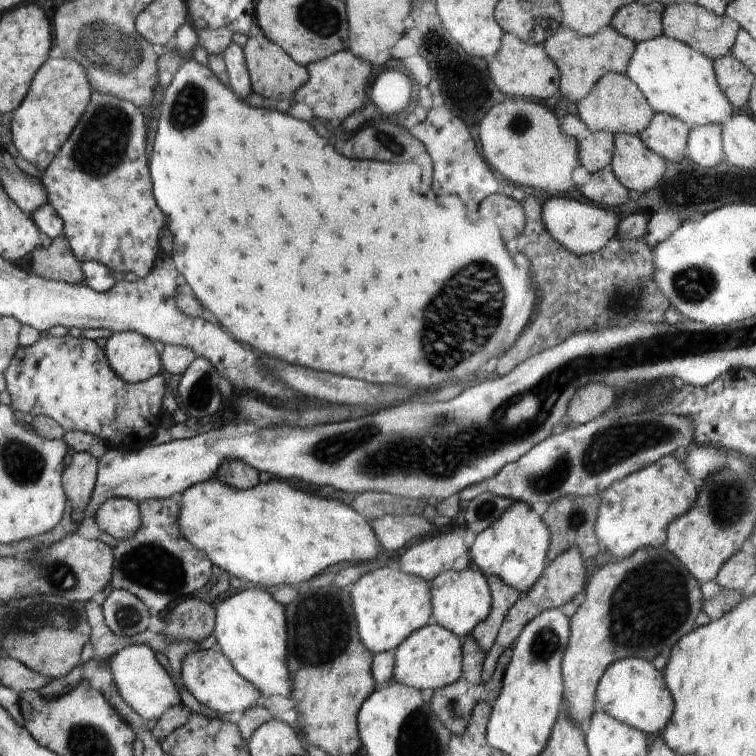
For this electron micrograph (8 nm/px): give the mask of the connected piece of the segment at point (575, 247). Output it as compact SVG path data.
M554 196L544 202L542 206L541 214L545 228L568 251L574 253L596 253L617 236L617 229L621 222L619 216L614 214L614 212L598 208L595 204Z

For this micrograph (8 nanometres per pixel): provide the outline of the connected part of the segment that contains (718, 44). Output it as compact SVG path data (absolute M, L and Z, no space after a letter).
M676 2L667 5L661 17L663 35L678 40L698 53L712 60L730 54L741 27L730 18L715 16L712 12L701 8L696 3Z

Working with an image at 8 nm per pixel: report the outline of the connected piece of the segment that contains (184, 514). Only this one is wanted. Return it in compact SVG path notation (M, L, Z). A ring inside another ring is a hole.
M213 477L207 482L188 488L179 498L181 510L179 515L180 529L178 531L180 535L186 537L195 548L201 549L209 557L209 560L222 571L229 573L231 577L245 578L252 584L262 584L262 586L290 584L290 586L294 586L294 584L300 584L304 580L310 580L312 576L320 574L322 570L326 570L334 564L352 562L354 565L360 565L360 563L368 562L368 560L373 561L382 552L380 542L375 536L374 530L369 526L370 522L366 521L358 512L354 512L352 508L340 504L336 500L326 500L326 498L318 498L318 496L312 496L312 494L306 494L306 492L300 492L300 490L292 490L288 484L278 482L275 478L268 480L268 482L260 482L258 486L255 485L250 490L242 491L225 486Z

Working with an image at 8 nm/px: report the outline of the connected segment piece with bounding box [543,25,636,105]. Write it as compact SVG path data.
M560 25L558 30L543 43L544 51L560 70L561 96L572 105L585 98L606 72L626 75L635 47L636 42L619 34L610 25L590 37Z

